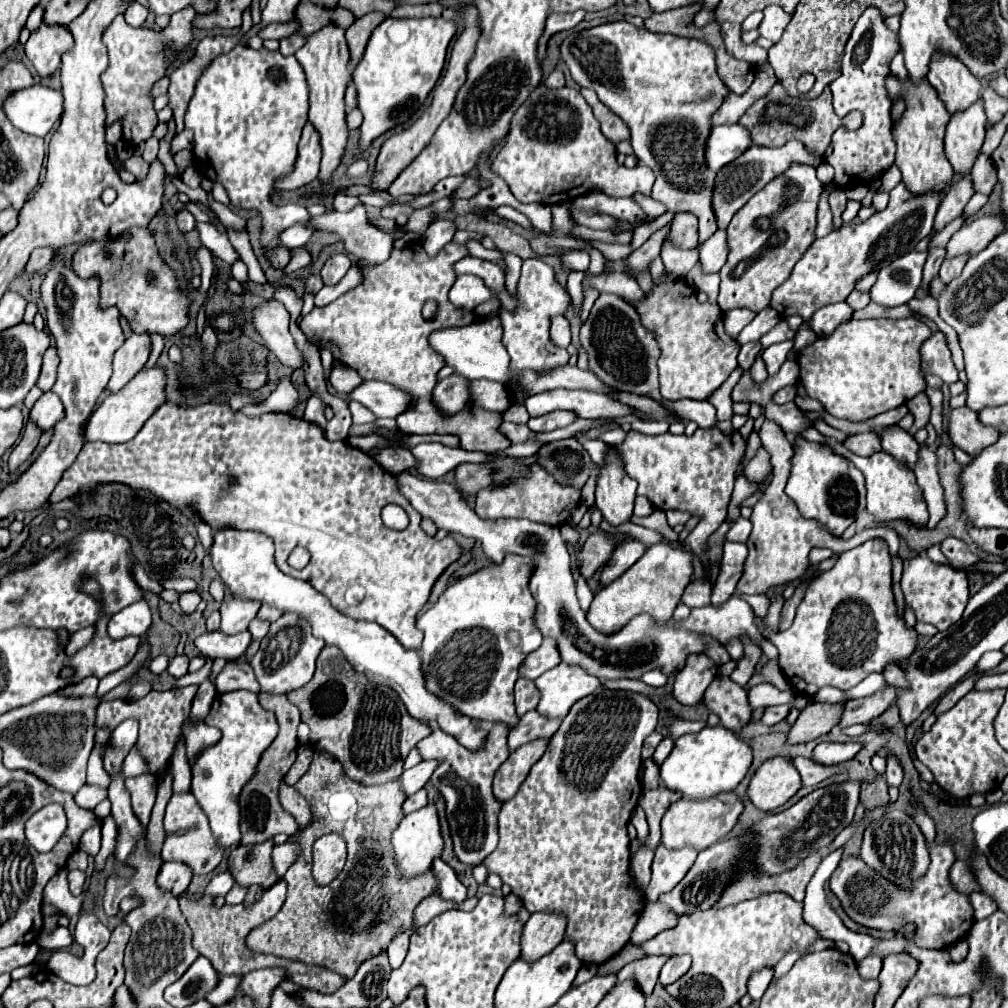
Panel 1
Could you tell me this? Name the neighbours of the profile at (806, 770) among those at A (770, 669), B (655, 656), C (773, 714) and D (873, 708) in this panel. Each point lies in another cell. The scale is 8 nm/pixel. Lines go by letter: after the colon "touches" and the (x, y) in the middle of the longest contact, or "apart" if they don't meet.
A: apart
B: apart
C: apart
D: apart

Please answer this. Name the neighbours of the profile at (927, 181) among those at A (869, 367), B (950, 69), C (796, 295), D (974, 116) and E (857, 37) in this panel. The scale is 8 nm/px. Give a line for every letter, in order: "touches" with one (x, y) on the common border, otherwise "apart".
A: apart
B: touches (938, 96)
C: touches (922, 192)
D: touches (944, 147)
E: touches (893, 142)

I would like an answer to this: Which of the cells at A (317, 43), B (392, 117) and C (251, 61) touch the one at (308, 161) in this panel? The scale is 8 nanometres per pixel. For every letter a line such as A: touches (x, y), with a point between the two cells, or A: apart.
A: touches (319, 144)
B: apart
C: touches (295, 159)

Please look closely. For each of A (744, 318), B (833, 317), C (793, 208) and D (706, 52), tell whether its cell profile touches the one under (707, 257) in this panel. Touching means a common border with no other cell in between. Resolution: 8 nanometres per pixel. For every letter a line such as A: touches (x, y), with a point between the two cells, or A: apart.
A: apart
B: apart
C: touches (727, 253)
D: touches (709, 237)

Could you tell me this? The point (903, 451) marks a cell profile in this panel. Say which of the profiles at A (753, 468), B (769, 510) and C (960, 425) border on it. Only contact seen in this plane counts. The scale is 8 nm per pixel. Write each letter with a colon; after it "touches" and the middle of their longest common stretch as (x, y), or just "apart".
A: apart
B: apart
C: apart

